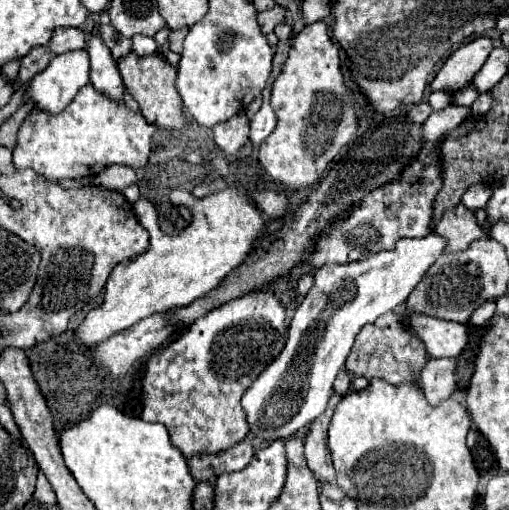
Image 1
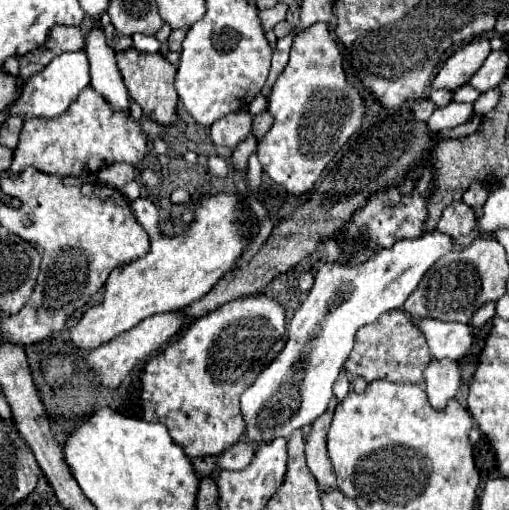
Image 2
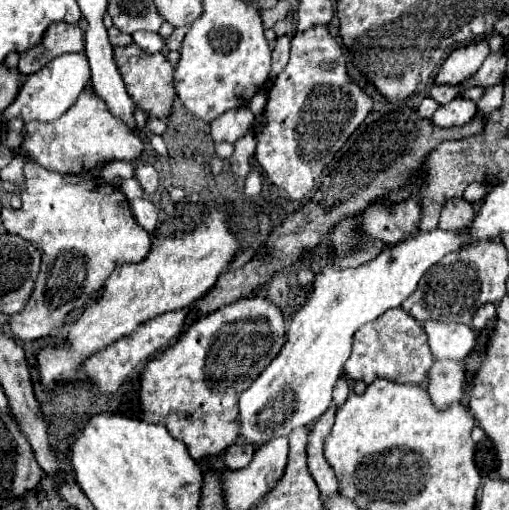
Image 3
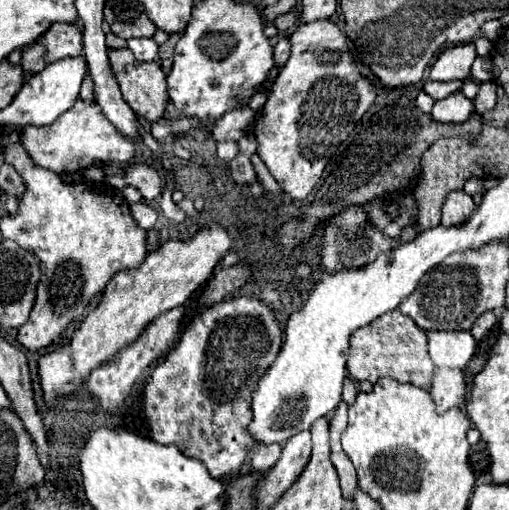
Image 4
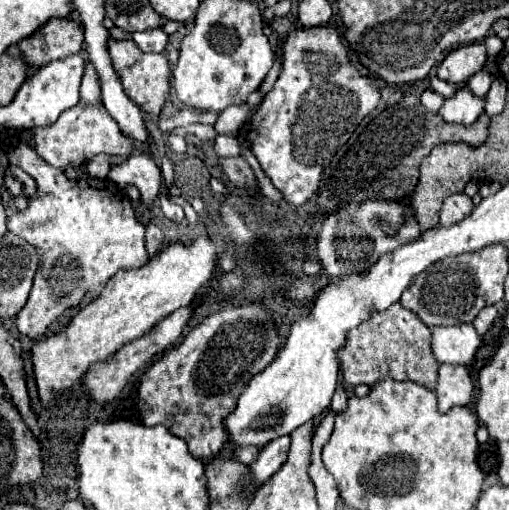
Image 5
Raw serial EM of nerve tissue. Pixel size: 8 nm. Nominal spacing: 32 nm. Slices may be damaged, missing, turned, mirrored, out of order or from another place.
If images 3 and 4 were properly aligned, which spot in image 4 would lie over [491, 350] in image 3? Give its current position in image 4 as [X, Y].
[488, 357]

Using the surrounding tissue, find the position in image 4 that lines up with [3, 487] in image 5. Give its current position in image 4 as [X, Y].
[5, 487]

